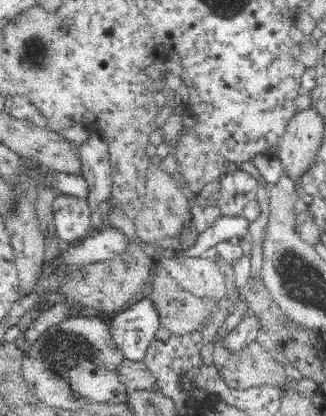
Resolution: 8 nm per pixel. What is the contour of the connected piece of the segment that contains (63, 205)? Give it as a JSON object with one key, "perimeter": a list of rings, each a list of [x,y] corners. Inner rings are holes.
{"perimeter":[[[59,194],[53,206],[56,235],[64,245],[77,243],[93,234],[90,206],[87,200]]]}

